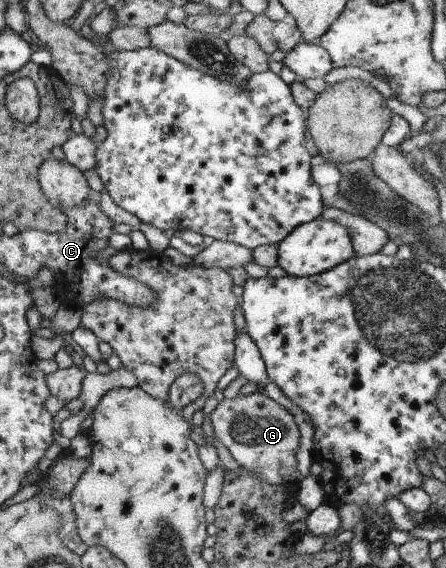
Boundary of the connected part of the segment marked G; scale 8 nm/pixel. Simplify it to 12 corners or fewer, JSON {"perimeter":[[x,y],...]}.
{"perimeter":[[264,391],[223,398],[214,435],[272,485],[303,479],[299,429]]}

